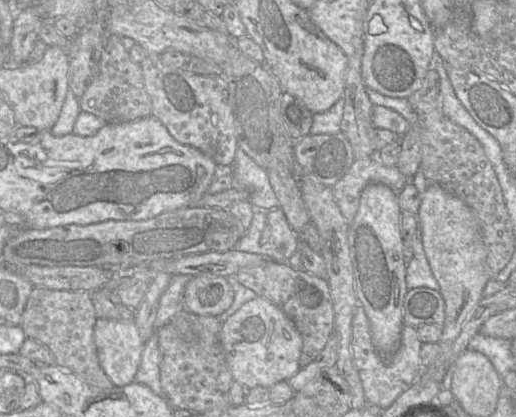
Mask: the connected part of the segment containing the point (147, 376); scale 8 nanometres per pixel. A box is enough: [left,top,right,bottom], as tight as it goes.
[134,334,163,397]

